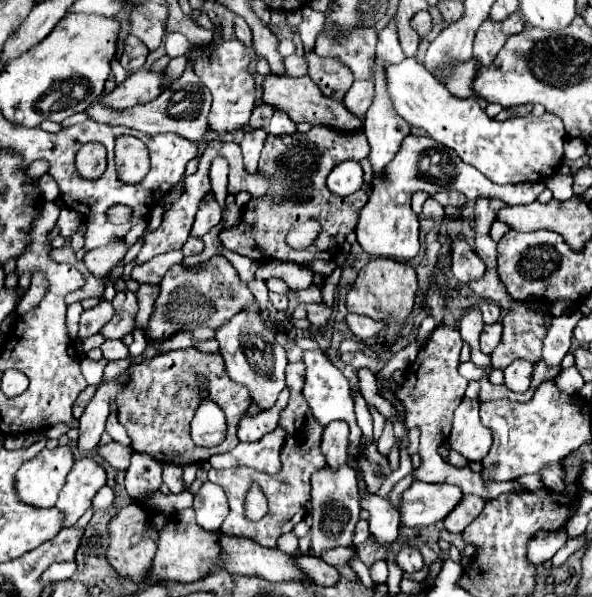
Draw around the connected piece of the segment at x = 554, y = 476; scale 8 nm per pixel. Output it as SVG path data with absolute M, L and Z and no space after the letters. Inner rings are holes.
M551 464L551 468L543 468L543 472L539 472L541 482L545 484L545 488L555 490L555 492L563 492L563 468L561 464Z

